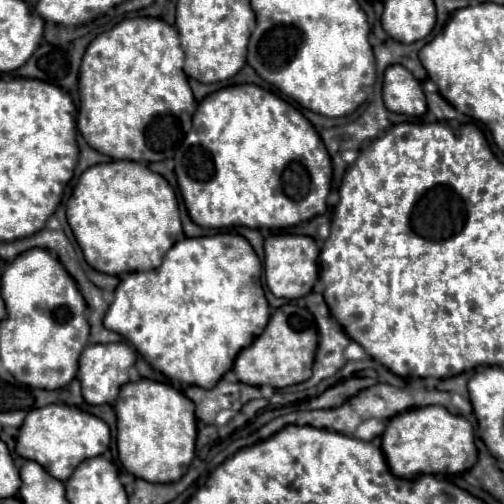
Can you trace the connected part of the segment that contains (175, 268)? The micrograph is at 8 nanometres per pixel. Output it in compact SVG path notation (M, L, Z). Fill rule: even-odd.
M240 235L182 239L156 271L128 273L120 281L104 325L130 341L144 361L170 381L212 389L232 369L238 351L250 345L270 319L260 277L262 263Z

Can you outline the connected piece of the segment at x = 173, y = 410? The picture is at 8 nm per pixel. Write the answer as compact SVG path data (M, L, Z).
M140 379L122 387L114 411L118 459L128 473L150 483L174 483L188 471L194 459L196 417L194 403L184 393L168 383Z

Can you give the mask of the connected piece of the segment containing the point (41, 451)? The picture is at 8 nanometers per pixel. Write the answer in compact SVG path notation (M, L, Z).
M46 405L40 409L32 409L26 415L16 441L16 453L24 459L38 461L52 477L58 477L58 481L66 481L74 473L78 463L102 455L104 451L108 451L108 445L110 429L102 419L80 411L78 407Z

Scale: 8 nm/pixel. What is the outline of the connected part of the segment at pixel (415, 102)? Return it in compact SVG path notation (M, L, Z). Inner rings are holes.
M392 65L384 73L382 89L384 105L394 113L422 117L426 113L426 97L420 81L402 65Z

